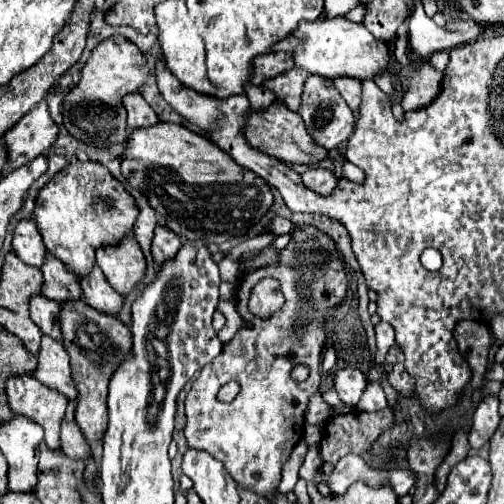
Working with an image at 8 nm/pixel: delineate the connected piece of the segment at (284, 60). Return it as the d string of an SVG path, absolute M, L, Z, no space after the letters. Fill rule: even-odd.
M268 52L264 56L256 56L252 60L252 84L262 84L268 78L274 78L286 70L294 68L292 52Z

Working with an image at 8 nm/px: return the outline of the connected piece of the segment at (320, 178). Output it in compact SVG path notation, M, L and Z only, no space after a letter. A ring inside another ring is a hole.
M320 166L308 168L308 170L302 174L302 180L304 180L304 184L306 184L310 190L314 190L314 192L318 192L318 194L322 194L322 196L330 194L330 192L334 190L336 182L338 182L338 178L336 178L334 172L326 170L326 168L320 168Z

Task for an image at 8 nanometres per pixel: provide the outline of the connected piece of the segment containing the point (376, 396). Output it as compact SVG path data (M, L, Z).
M368 382L368 386L366 386L356 408L360 412L378 412L378 410L386 408L386 396L384 396L380 382Z

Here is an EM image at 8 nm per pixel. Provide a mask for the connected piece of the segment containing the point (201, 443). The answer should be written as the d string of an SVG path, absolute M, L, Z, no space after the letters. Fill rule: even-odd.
M310 224L294 228L288 246L278 250L278 260L274 264L266 264L262 268L256 268L254 272L242 274L236 286L236 310L246 324L236 332L236 336L230 342L222 346L220 356L216 356L210 364L206 364L200 376L194 380L186 396L188 422L184 428L188 446L202 448L210 452L214 458L222 460L228 474L236 480L238 488L250 488L270 498L270 494L280 484L282 466L290 458L294 446L304 436L304 424L306 424L304 410L308 398L320 390L320 354L324 352L324 340L326 340L324 320L332 310L336 310L344 302L346 294L348 294L348 276L344 270L344 258L336 248L336 242ZM266 276L272 276L280 282L280 290L286 302L270 318L258 318L248 312L248 296L252 286ZM296 364L304 364L310 370L310 376L304 382L296 382L290 376ZM230 380L236 380L242 386L238 398L230 404L218 402L216 392Z

